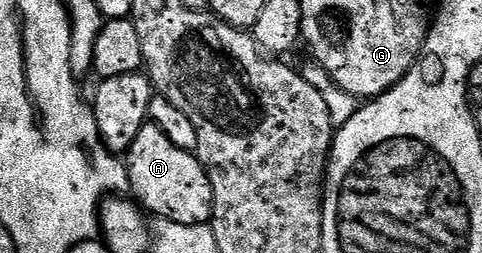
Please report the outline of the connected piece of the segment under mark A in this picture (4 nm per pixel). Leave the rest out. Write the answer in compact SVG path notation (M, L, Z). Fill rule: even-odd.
M147 123L140 127L140 135L136 135L135 141L128 152L124 154L124 164L126 174L130 180L129 192L136 198L137 204L141 206L147 214L155 218L180 223L181 225L205 225L214 216L214 192L212 183L204 171L204 167L198 162L194 153L184 151L160 131L153 123Z

